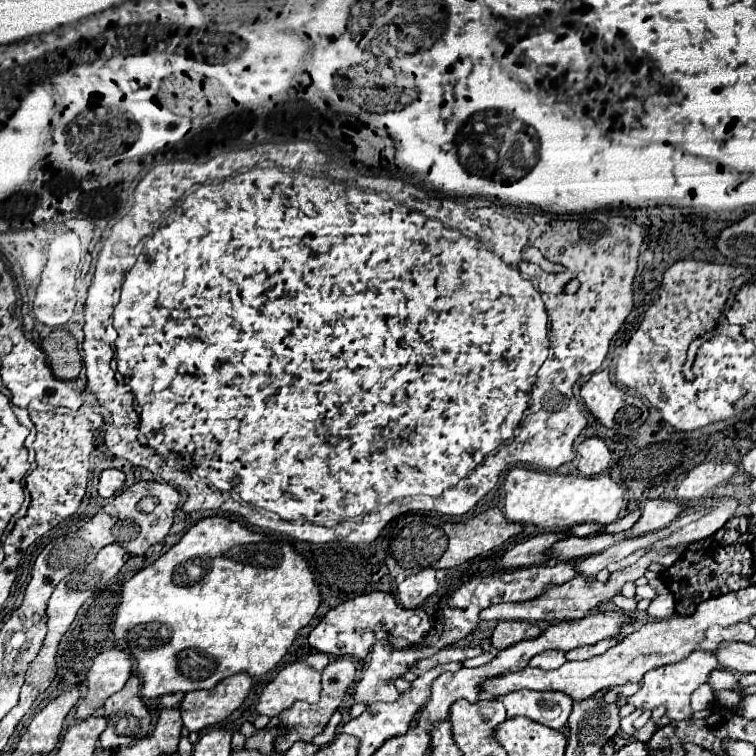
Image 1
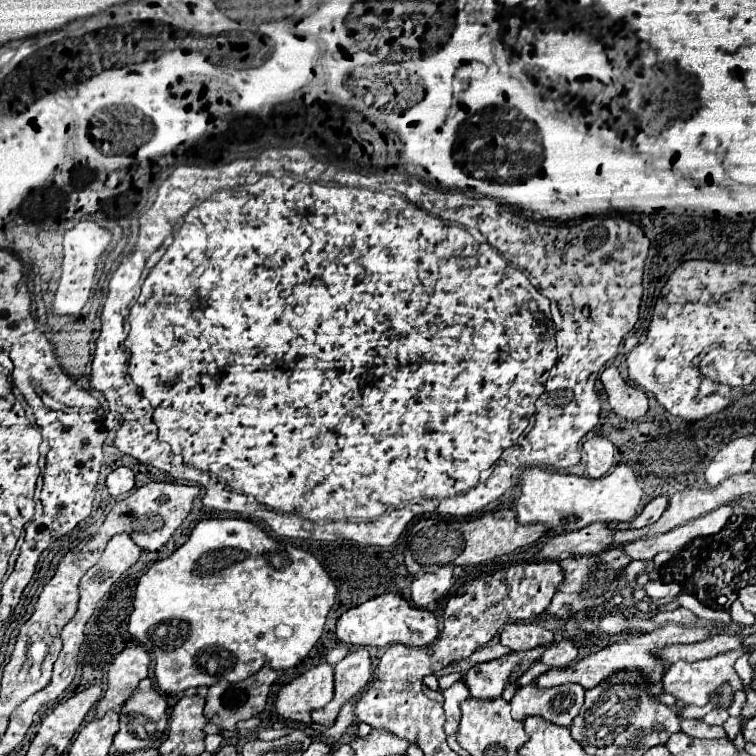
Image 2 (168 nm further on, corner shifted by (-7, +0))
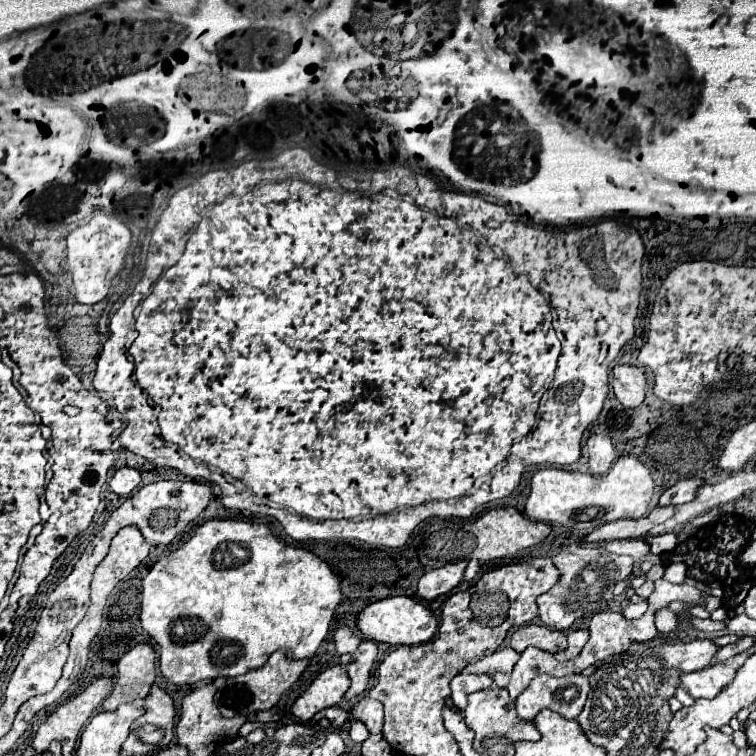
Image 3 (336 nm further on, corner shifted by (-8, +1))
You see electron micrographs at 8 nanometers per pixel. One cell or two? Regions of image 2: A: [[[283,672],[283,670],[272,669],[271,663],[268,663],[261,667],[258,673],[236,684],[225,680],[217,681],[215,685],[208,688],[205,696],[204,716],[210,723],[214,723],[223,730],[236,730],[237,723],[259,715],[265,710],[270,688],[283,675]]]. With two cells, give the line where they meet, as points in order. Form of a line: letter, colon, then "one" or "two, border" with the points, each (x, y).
A: one

